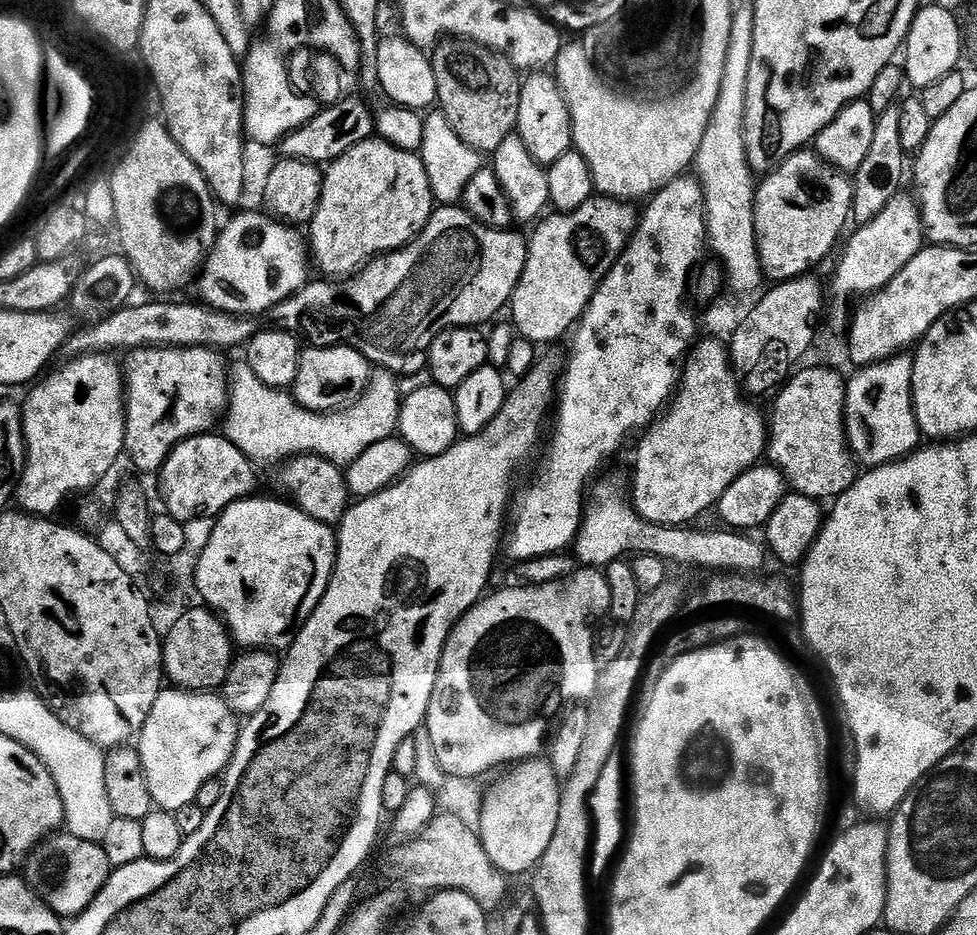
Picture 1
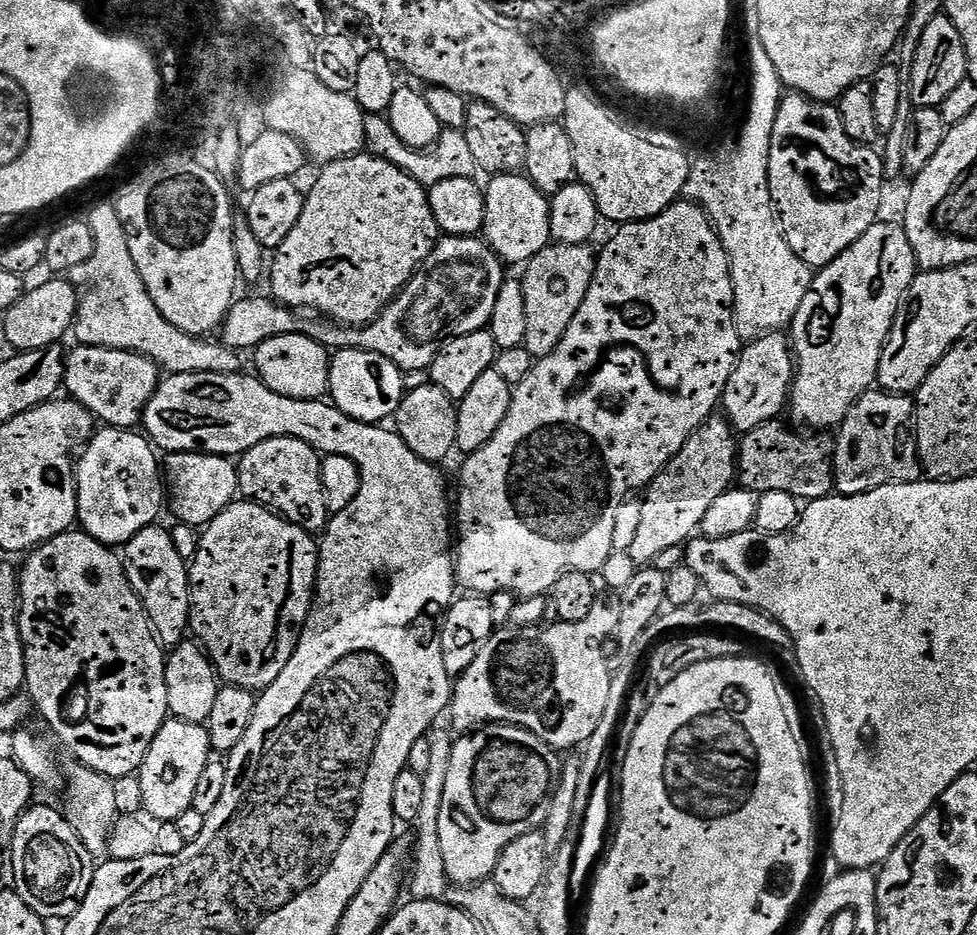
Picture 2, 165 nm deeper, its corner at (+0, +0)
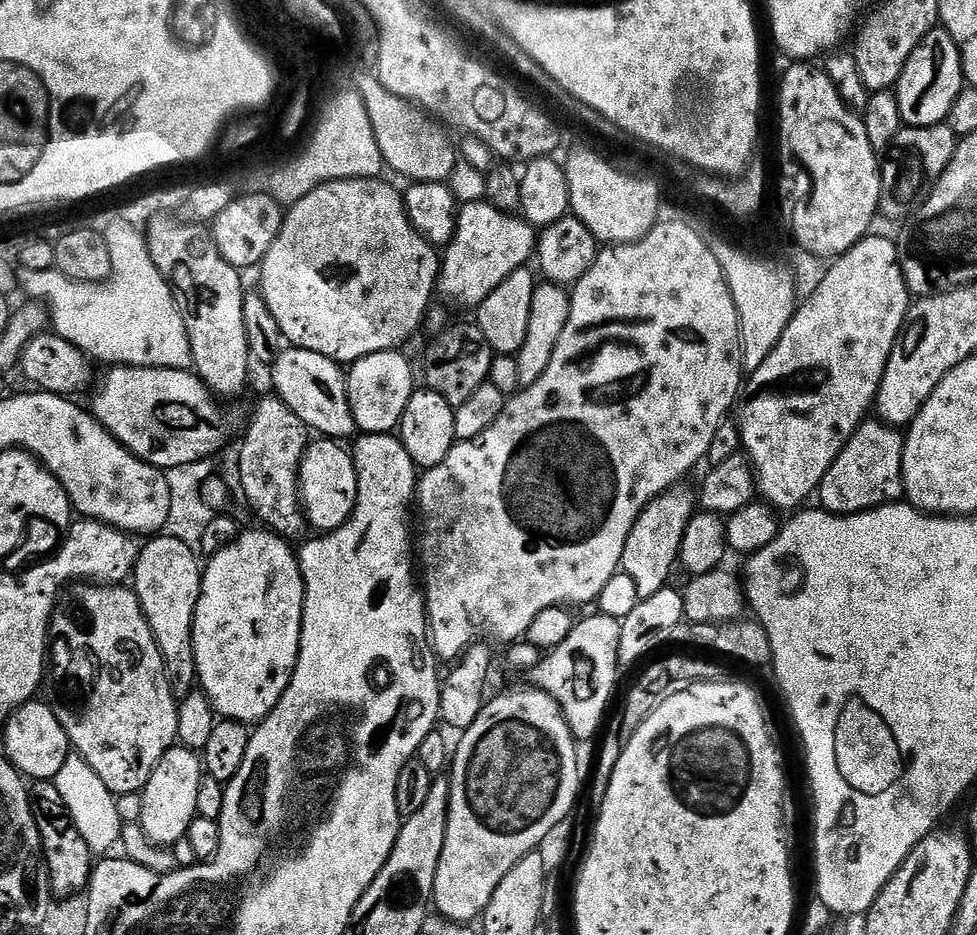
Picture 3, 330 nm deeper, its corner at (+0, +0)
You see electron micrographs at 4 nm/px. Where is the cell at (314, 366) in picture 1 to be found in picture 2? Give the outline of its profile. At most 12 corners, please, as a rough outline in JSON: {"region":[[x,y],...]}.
{"region":[[341,348],[330,360],[331,403],[380,424],[406,395],[390,358]]}

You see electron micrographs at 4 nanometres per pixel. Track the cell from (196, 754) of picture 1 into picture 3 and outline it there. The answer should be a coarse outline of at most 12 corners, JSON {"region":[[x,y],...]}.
{"region":[[173,746],[142,790],[152,843],[189,835],[201,757]]}

